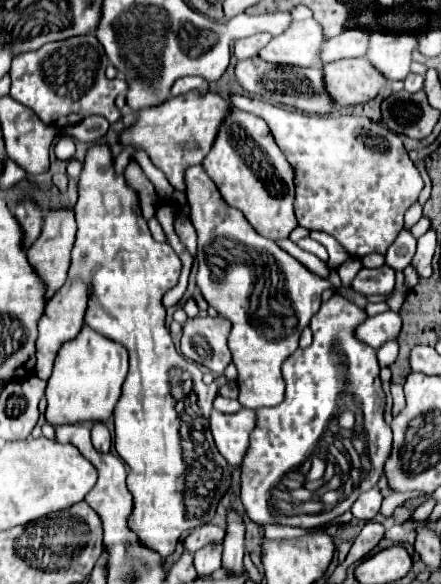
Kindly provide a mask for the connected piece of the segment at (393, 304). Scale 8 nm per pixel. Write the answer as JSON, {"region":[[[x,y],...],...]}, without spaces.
{"region":[[[396,271],[396,284],[395,287],[390,294],[390,296],[387,298],[386,303],[388,304],[391,311],[395,313],[399,313],[405,298],[406,294],[408,292],[407,289],[405,289],[405,286],[403,285],[404,281],[404,274],[402,271]]]}

